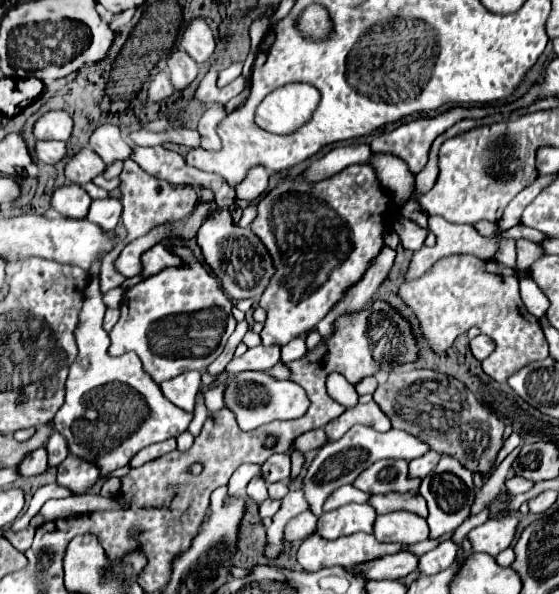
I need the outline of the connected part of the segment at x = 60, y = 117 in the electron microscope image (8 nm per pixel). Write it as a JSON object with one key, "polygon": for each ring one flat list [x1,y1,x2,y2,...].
{"polygon":[[65,111,45,113,33,127,33,133,41,141,69,141,73,131,73,119]]}

